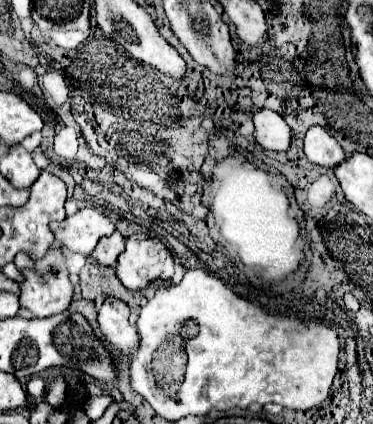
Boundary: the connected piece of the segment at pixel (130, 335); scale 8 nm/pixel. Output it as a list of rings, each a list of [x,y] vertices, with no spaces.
[[[106,297],[106,301],[98,311],[98,323],[100,323],[102,335],[112,345],[112,349],[116,349],[128,361],[132,361],[138,349],[140,337],[136,327],[128,323],[128,315],[130,315],[128,305],[124,305],[120,299]]]

